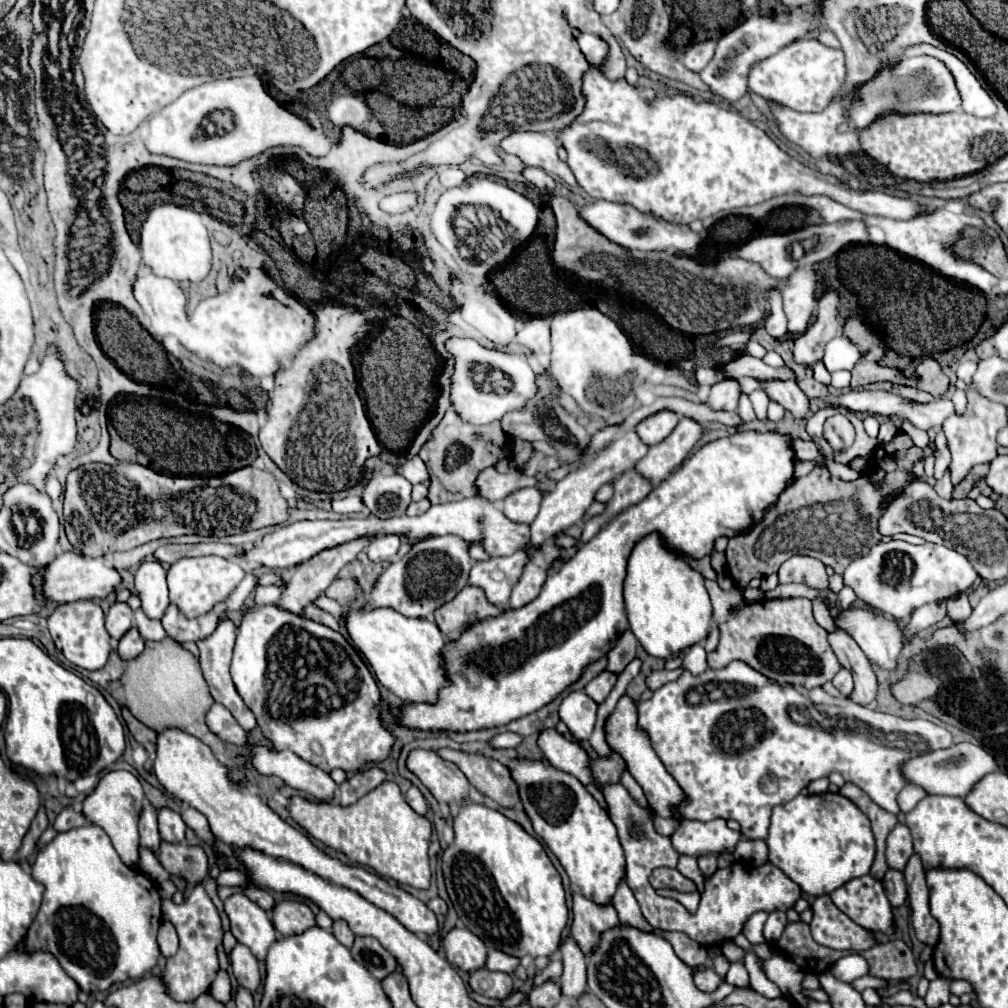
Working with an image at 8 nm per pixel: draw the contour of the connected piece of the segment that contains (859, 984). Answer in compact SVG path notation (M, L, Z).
M866 975L853 981L852 986L854 986L858 992L862 992L862 990L866 990L866 988L878 990L880 986L886 986L886 982L884 982L884 980L878 980L876 977Z

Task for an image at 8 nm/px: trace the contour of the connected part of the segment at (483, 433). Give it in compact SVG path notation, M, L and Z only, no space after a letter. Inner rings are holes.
M450 410L440 422L440 426L432 432L432 440L420 450L420 458L424 460L430 472L428 500L432 504L446 504L478 494L476 488L478 474L484 468L496 466L500 460L510 458L510 448L498 424L472 426L464 422L454 410Z

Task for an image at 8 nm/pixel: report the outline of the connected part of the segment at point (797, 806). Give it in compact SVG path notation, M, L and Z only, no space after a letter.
M834 792L818 796L800 794L794 800L776 806L772 810L766 844L770 850L770 862L808 896L832 894L848 880L868 874L876 852L868 818L854 802Z

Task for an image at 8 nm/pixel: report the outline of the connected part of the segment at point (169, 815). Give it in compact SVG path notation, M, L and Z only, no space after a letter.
M170 808L160 810L160 814L158 814L158 830L160 830L162 840L166 840L166 842L184 842L186 824L180 818L180 814L170 810Z

